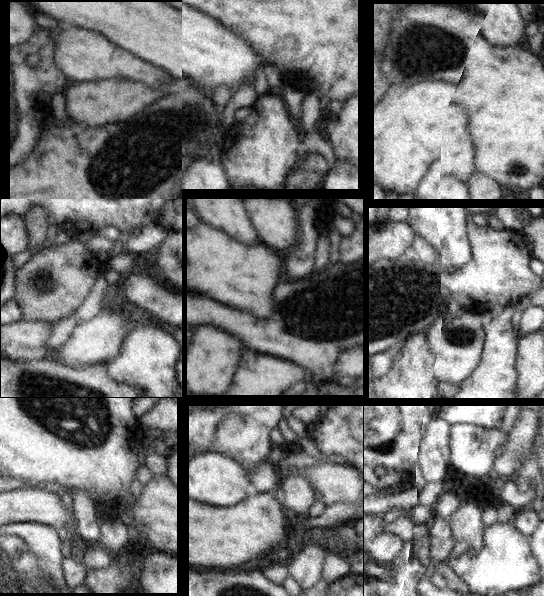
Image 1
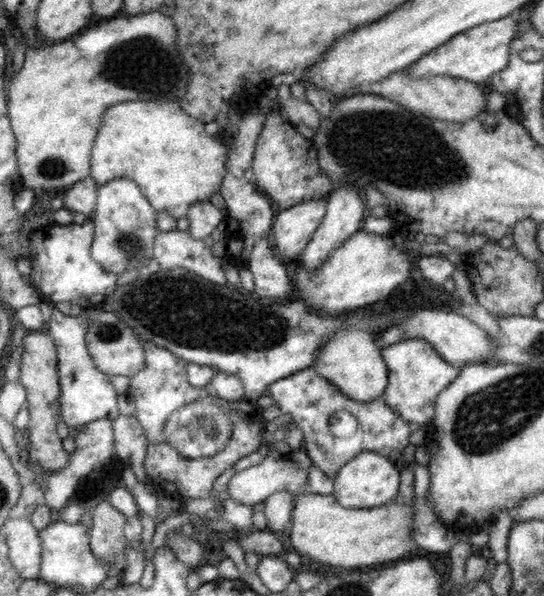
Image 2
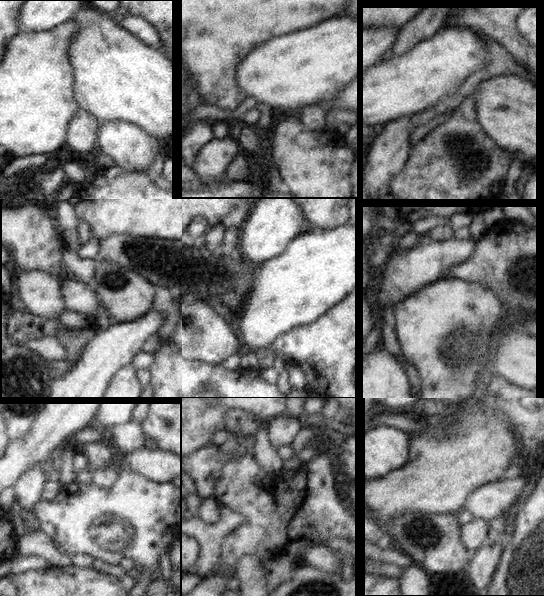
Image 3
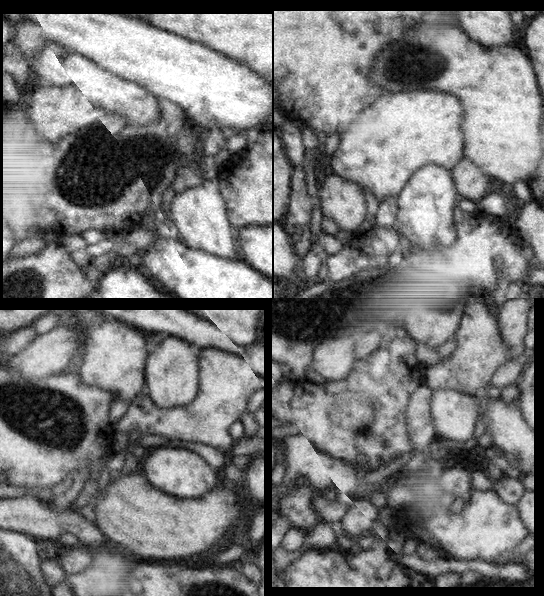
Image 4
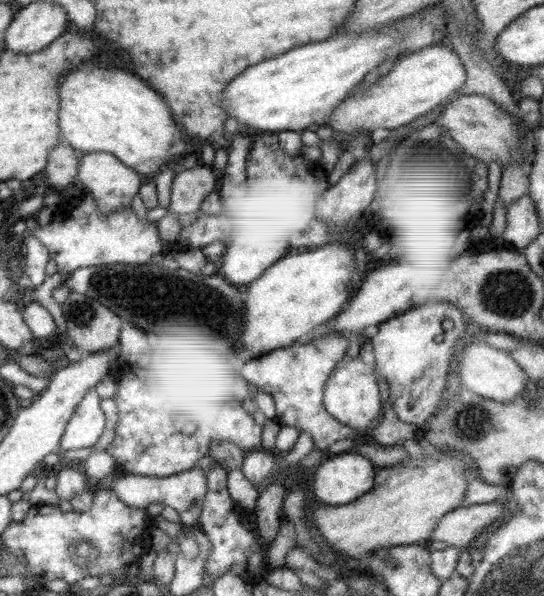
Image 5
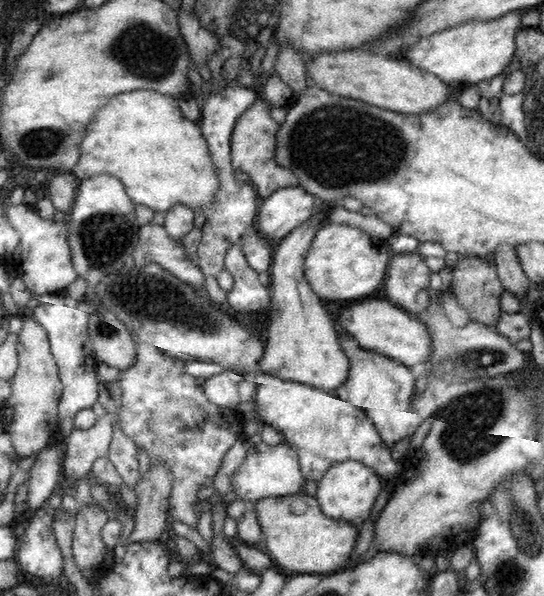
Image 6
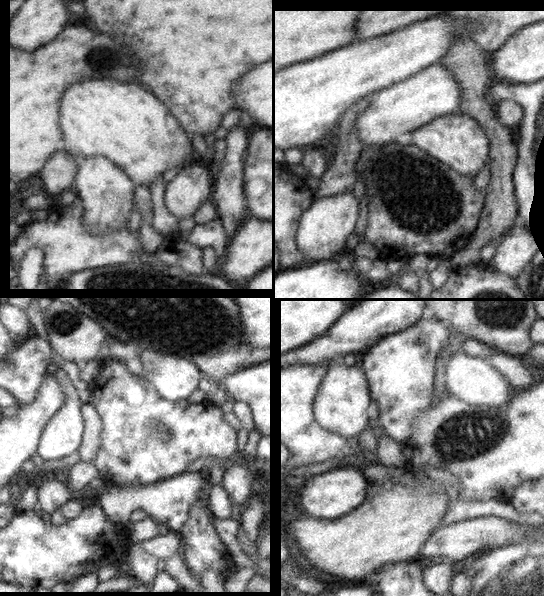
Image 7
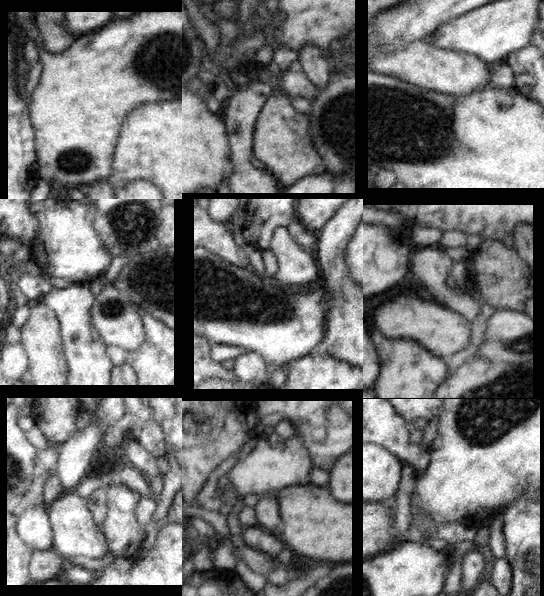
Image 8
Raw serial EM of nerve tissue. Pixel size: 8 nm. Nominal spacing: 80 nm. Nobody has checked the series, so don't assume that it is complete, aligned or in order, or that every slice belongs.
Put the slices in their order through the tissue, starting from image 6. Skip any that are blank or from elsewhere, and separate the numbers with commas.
6, 8, 2, 1, 4, 7, 5, 3

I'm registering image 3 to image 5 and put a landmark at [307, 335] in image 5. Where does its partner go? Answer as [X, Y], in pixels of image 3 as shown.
[330, 308]

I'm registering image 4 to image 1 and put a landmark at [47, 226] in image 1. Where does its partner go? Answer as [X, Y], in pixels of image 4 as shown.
[27, 232]

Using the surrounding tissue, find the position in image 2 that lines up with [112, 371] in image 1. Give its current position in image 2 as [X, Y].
[455, 374]

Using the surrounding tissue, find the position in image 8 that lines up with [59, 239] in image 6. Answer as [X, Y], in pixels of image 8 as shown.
[85, 228]

